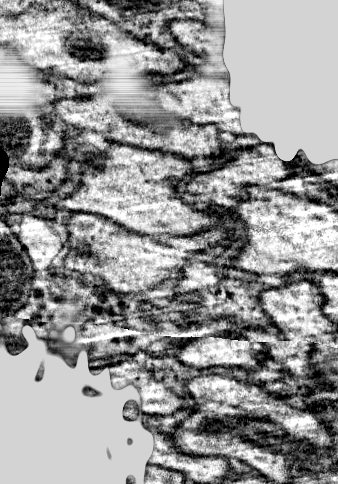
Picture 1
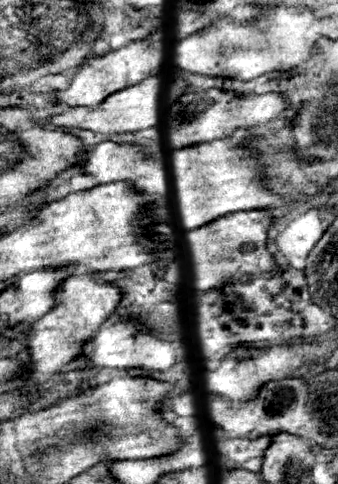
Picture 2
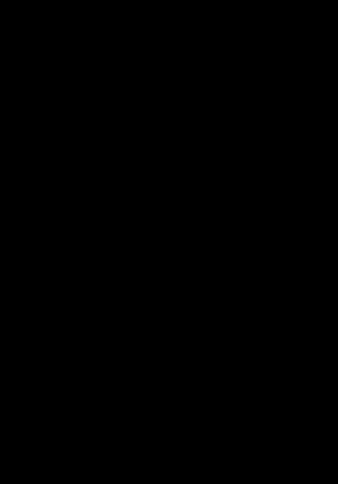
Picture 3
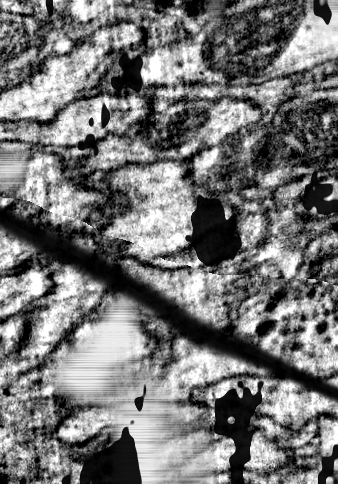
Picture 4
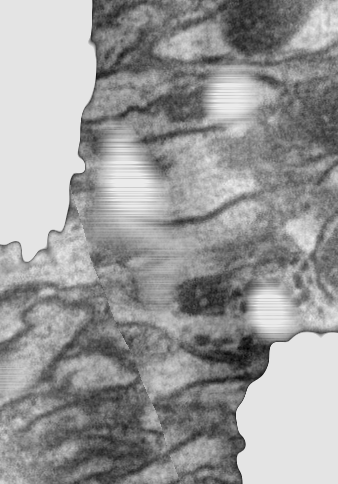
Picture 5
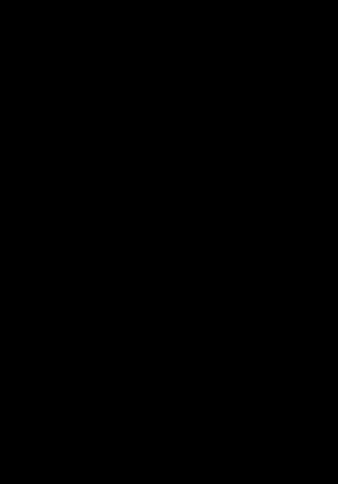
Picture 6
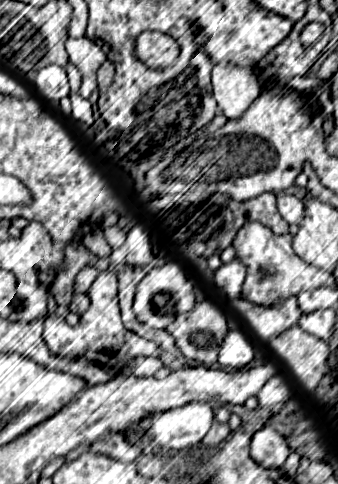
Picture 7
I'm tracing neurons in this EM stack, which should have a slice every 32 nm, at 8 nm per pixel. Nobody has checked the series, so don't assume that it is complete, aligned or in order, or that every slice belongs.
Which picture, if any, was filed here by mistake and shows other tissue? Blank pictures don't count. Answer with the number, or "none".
7

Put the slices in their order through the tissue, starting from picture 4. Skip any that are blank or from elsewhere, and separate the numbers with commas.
4, 5, 1, 2

